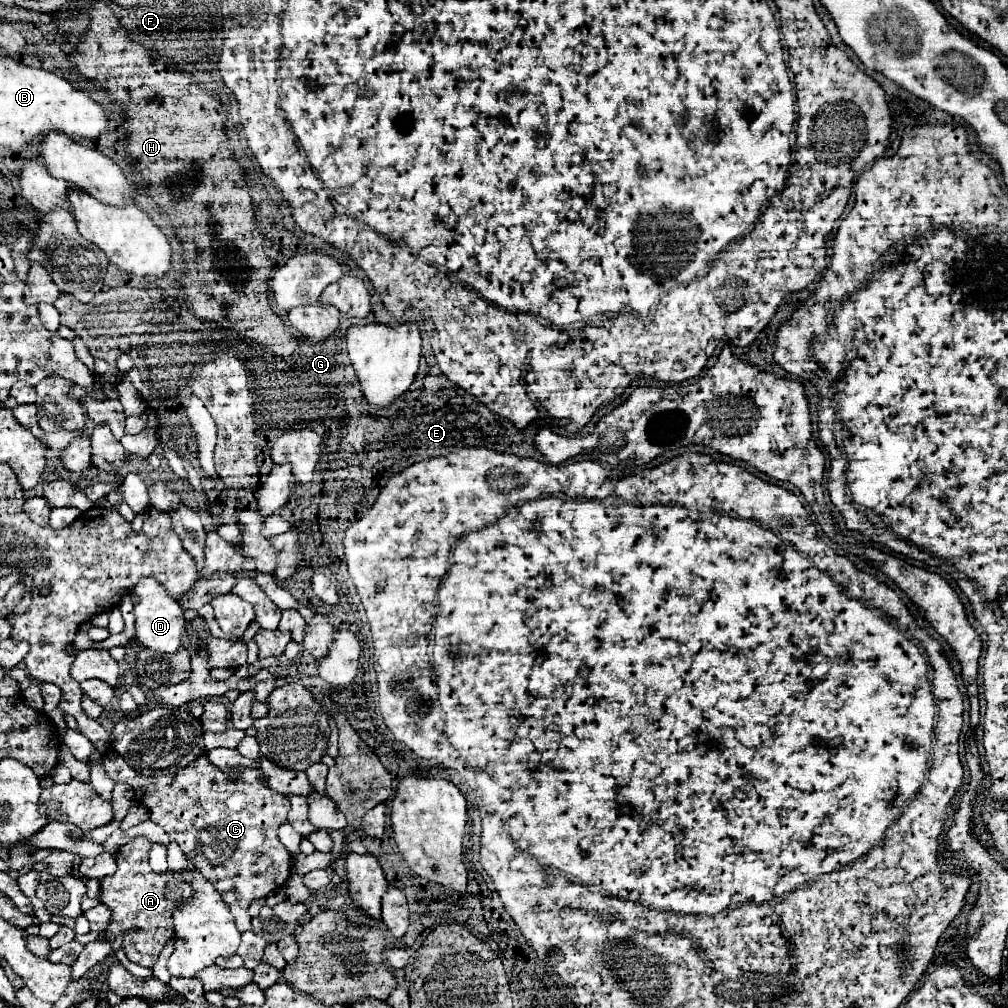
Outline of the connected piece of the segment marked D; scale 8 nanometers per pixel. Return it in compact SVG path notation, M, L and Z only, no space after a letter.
M142 578L138 586L132 590L134 604L142 602L142 612L136 612L136 638L142 646L160 650L160 652L176 652L182 646L182 630L186 626L182 606L176 598L172 598L164 584L154 578Z

